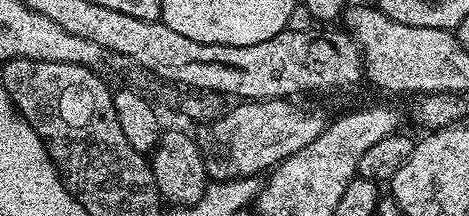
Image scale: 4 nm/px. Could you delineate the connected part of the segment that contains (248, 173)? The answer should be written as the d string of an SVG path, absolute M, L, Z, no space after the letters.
M273 97L270 101L243 100L235 109L227 108L215 121L207 121L196 133L202 162L211 182L235 181L241 177L258 177L273 170L296 151L308 147L325 131L328 117L318 109L297 105L297 100Z

